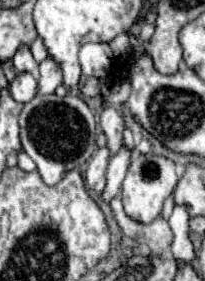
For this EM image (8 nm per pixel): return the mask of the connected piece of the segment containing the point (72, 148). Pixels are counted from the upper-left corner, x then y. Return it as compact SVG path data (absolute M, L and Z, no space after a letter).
M37 94L31 102L23 106L19 126L23 152L27 152L35 160L37 172L47 186L57 184L69 170L85 164L95 152L97 124L93 112L81 96L67 94L59 98L55 94Z

